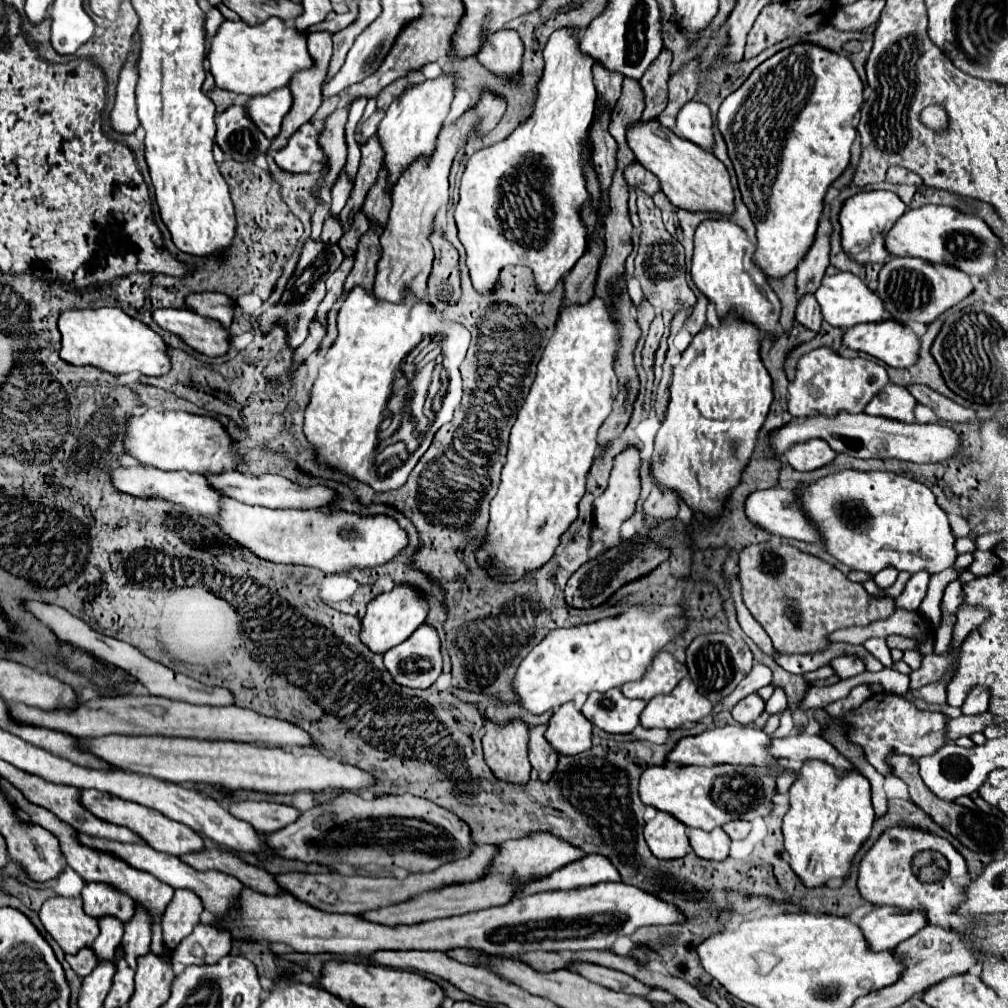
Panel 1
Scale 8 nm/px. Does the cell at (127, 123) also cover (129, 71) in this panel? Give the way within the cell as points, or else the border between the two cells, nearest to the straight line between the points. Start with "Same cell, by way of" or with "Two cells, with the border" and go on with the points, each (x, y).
Same cell, by way of (122, 98)

